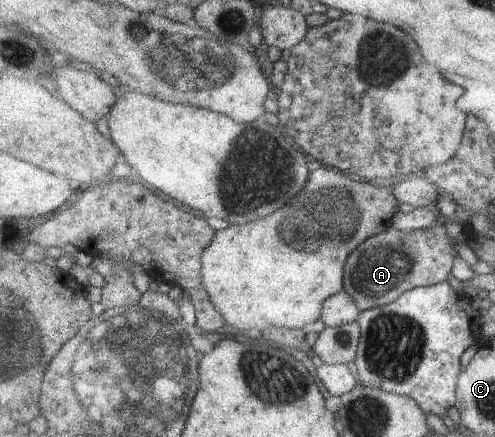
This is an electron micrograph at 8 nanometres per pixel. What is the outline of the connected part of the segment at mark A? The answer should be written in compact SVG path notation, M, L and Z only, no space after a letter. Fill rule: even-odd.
M443 220L438 221L433 227L417 231L396 229L396 225L393 224L384 233L370 237L350 255L345 267L345 292L357 302L361 312L377 309L394 303L408 291L448 283L448 275L451 274L454 264L452 261L456 256L459 255L446 235Z

